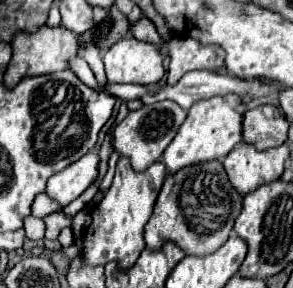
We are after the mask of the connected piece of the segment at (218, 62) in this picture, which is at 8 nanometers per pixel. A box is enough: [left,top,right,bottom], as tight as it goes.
[167,36,225,84]

